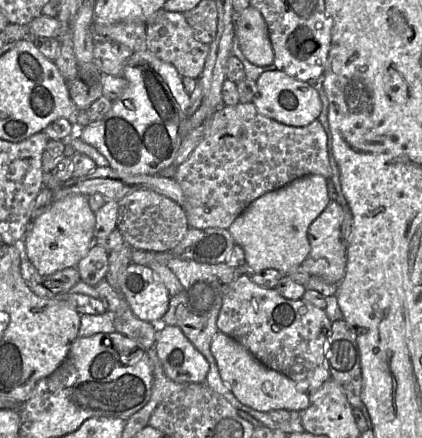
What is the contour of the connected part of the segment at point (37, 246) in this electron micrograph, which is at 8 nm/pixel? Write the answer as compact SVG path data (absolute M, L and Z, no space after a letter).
M71 195L58 201L53 200L50 207L31 222L23 240L23 249L40 275L76 267L95 243L95 213L90 209L87 197Z

